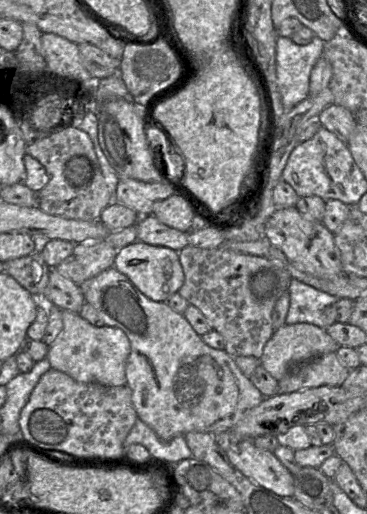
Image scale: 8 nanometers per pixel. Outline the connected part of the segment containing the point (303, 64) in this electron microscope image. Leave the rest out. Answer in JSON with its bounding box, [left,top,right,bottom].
[276,36,324,111]

